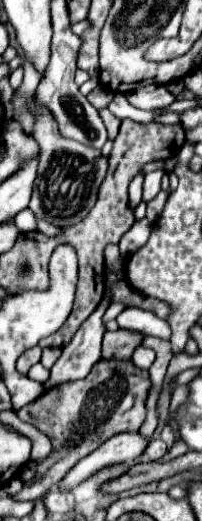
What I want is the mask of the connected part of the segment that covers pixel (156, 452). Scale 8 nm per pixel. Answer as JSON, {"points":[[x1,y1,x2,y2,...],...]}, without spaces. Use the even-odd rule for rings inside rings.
{"points":[[159,438,159,440,149,442,149,446,147,446,147,450,145,450,145,456,147,456,149,460,159,460,161,456,165,456,165,452,167,452,167,444]]}

